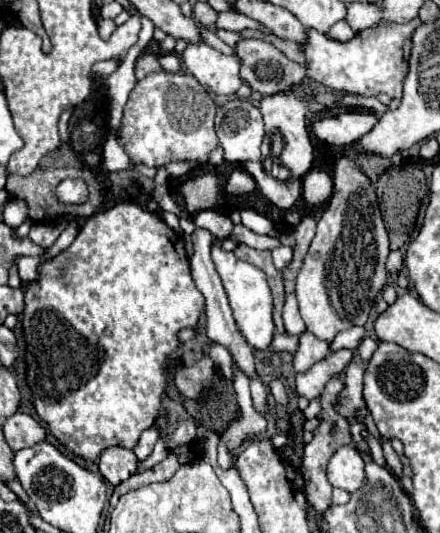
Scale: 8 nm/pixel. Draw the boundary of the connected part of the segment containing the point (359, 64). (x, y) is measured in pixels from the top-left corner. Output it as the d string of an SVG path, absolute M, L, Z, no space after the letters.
M421 19L403 23L403 25L381 21L369 29L363 29L347 43L327 39L323 33L309 29L307 31L309 43L303 45L307 65L309 65L307 77L317 83L323 83L329 89L347 91L353 95L377 97L379 93L387 93L391 99L401 99L403 79L409 69L411 35L419 25L421 25Z

